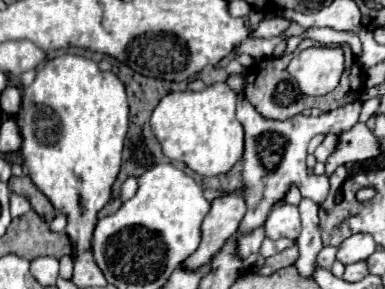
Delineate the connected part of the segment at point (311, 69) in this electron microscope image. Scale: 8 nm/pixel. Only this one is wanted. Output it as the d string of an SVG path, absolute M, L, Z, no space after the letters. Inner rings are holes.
M308 48L304 54L298 54L298 62L290 62L290 76L298 82L300 90L306 96L324 96L326 92L334 90L340 74L344 70L344 54L342 48Z

